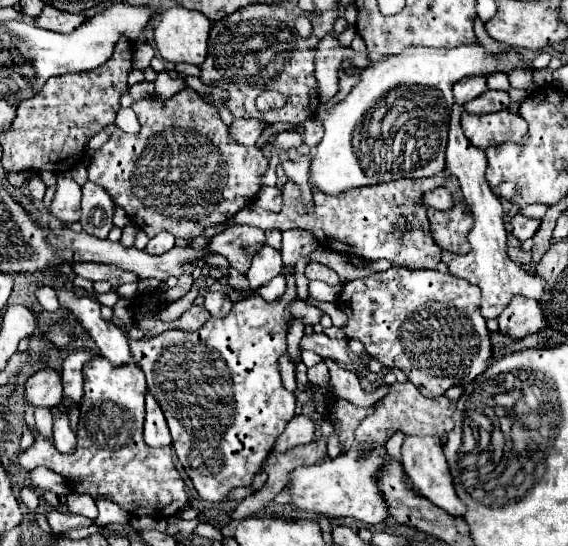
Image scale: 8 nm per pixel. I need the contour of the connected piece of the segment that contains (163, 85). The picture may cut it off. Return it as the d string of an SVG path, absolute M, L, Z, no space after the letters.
M167 72L157 74L157 80L155 80L155 96L159 100L173 98L175 94L179 94L185 88L187 88L187 84L185 84L183 78L171 78Z

